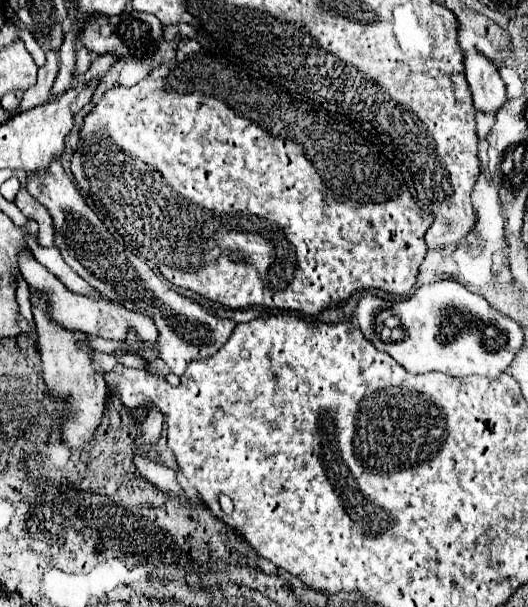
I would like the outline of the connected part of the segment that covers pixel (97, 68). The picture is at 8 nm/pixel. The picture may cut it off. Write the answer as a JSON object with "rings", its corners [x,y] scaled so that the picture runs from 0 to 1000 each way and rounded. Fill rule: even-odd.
{"rings":[[[206,89],[203,92],[184,92],[180,99],[176,99],[176,105],[172,105],[172,112],[157,122],[157,132],[153,135],[172,135],[172,132],[180,132],[180,129],[191,129],[210,109],[214,109],[214,102],[218,102],[222,96],[210,96]]]}

